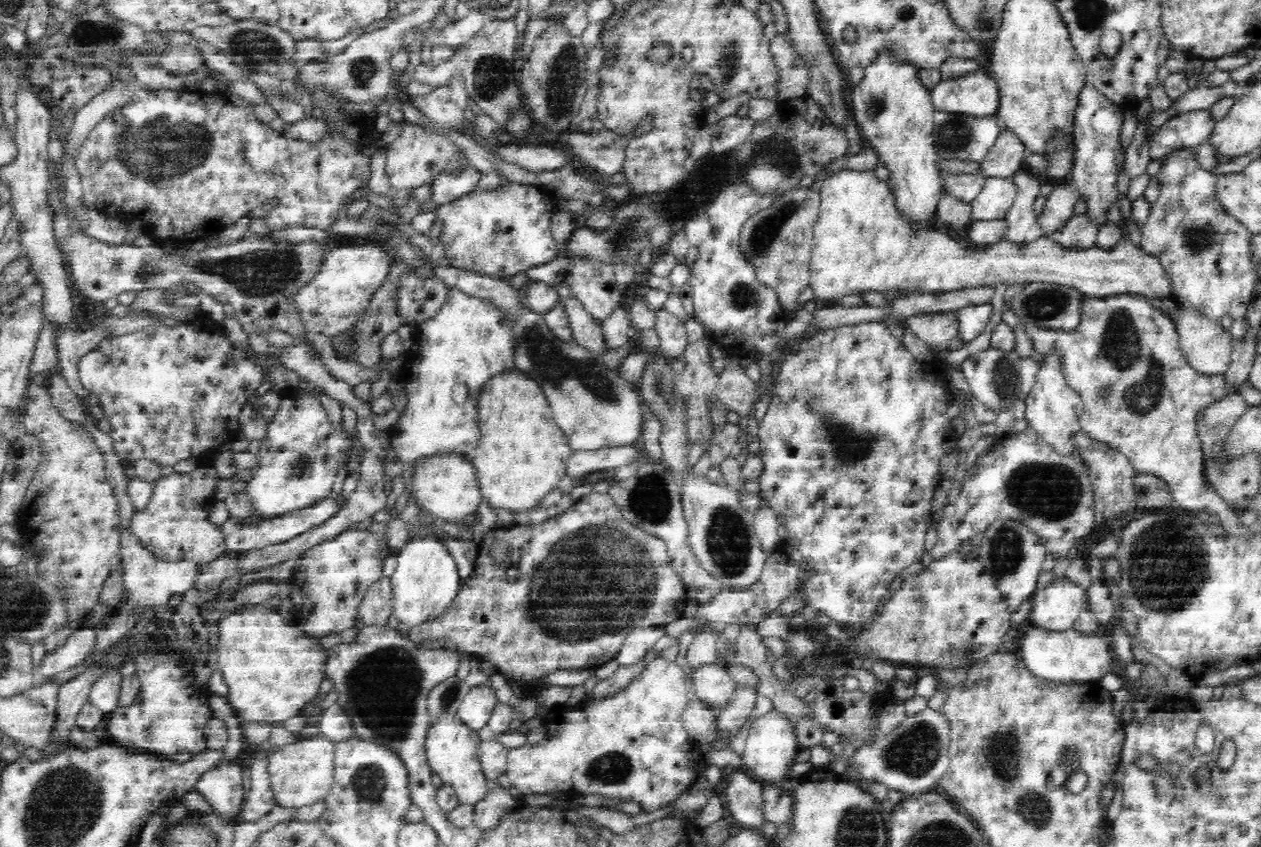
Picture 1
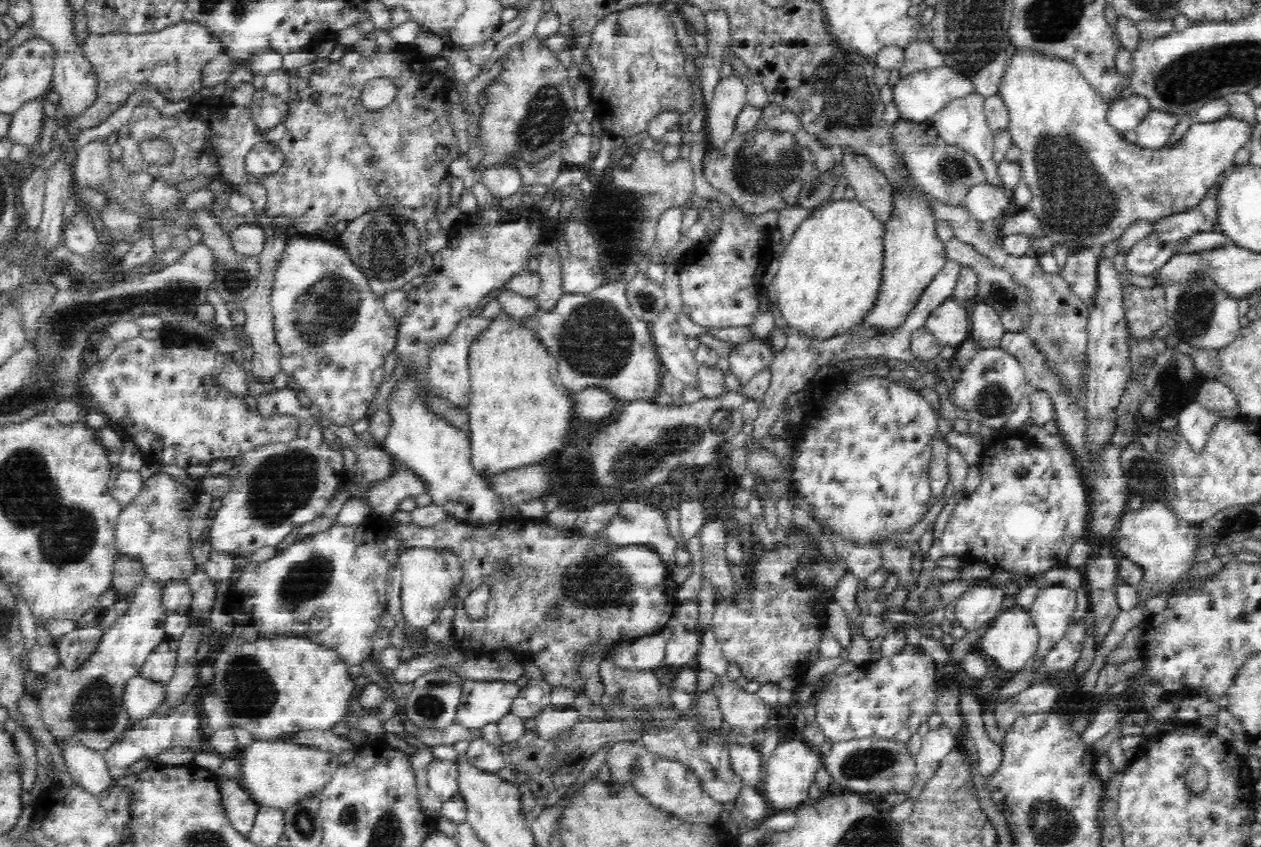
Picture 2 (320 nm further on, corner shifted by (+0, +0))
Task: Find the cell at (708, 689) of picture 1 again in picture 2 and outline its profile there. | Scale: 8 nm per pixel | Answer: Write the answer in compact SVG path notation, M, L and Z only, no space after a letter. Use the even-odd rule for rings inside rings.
M717 675L710 692L717 701L722 719L733 729L744 731L758 729L769 718L772 707L765 704L758 694L748 692L742 679Z

